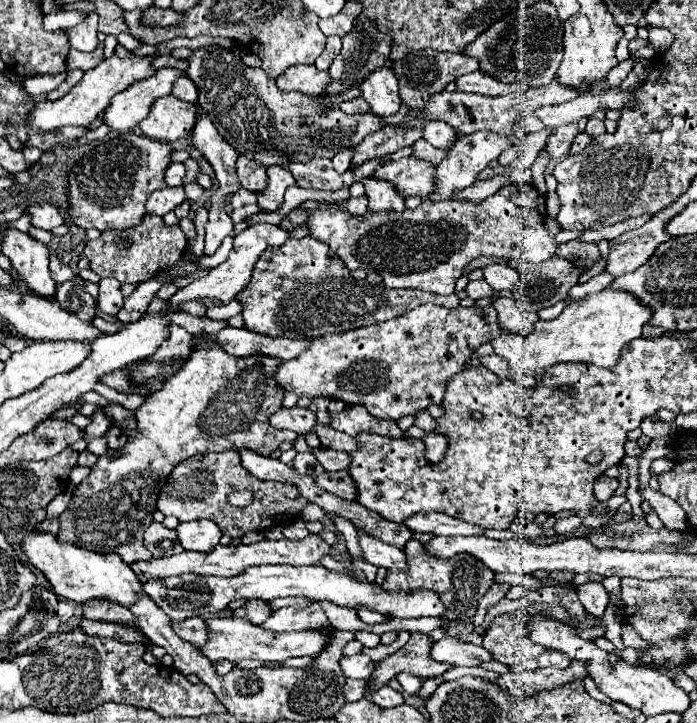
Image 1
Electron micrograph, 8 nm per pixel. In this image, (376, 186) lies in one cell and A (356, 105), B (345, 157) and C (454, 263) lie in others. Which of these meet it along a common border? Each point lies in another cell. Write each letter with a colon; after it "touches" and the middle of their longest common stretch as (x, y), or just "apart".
A: apart
B: apart
C: touches (386, 210)

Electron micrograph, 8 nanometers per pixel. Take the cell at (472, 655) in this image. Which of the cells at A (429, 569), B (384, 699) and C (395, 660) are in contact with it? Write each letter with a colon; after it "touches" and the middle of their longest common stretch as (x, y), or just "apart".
A: touches (463, 639)
B: apart
C: touches (437, 659)

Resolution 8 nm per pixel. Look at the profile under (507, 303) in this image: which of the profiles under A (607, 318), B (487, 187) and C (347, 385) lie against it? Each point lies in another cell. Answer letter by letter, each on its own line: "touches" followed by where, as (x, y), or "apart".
A: touches (522, 334)
B: apart
C: touches (497, 316)

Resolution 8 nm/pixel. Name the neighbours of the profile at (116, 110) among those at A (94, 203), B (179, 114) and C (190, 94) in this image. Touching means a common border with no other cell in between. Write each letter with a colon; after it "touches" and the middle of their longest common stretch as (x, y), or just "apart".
A: touches (122, 133)
B: touches (151, 108)
C: touches (175, 83)

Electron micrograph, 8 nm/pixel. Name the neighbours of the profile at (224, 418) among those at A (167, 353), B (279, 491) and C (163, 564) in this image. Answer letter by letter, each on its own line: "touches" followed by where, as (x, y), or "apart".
A: touches (189, 357)
B: touches (183, 461)
C: touches (142, 560)

